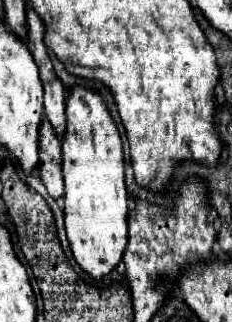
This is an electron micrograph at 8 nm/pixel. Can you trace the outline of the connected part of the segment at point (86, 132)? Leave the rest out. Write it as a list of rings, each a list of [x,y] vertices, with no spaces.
[[[74,87],[68,95],[66,103],[66,117],[68,129],[62,139],[62,171],[66,183],[64,195],[64,217],[66,217],[66,235],[70,241],[72,255],[76,263],[88,273],[92,279],[108,277],[120,263],[126,243],[128,243],[128,191],[124,185],[124,157],[122,157],[122,141],[120,133],[106,109],[106,103],[100,95],[90,89]]]

